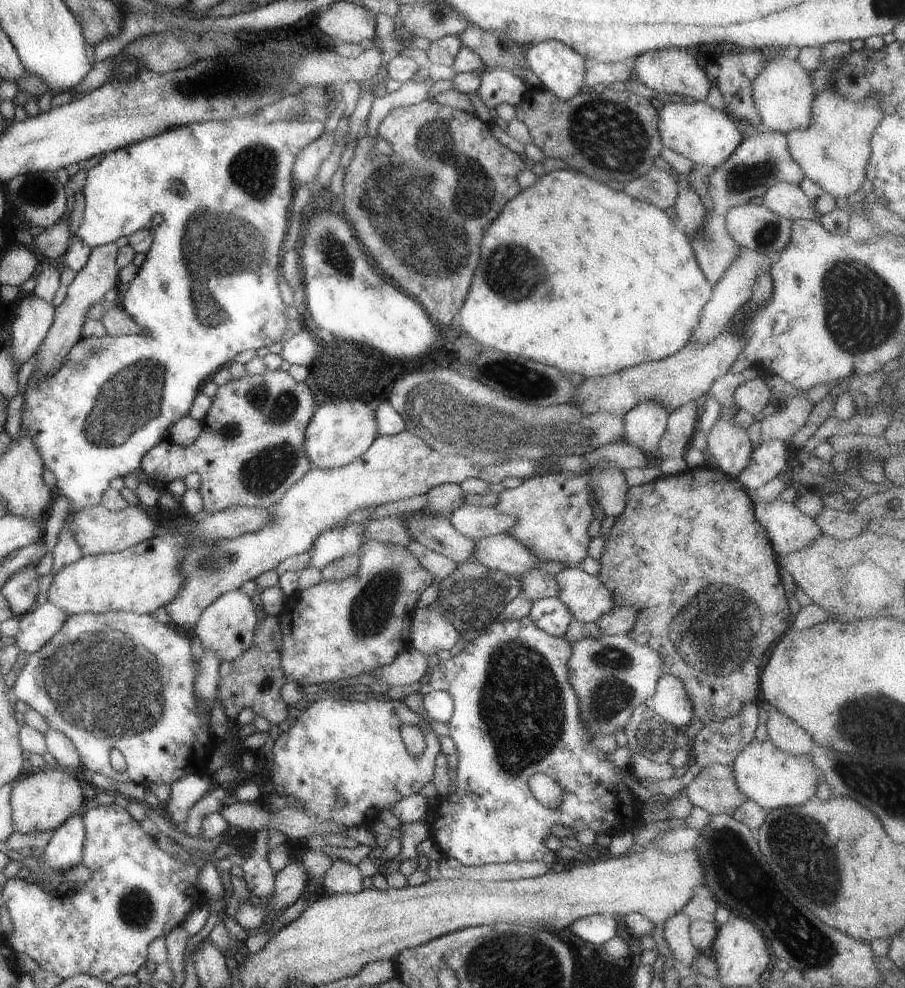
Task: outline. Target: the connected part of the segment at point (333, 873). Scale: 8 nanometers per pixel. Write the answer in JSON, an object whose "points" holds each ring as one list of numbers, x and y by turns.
{"points":[[340,859,333,860,323,877,322,884,333,895,355,894,364,889,357,867]]}

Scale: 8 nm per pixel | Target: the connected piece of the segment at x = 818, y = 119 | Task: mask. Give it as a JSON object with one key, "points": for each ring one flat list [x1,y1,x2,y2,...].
{"points":[[825,88,811,100,811,118,807,128,795,129,785,133,787,136,787,150,791,158,801,168,804,178,815,182,821,190,825,190,831,198,844,198,851,196,861,189,861,183,865,178,865,164,869,158,869,138,875,126,881,122,881,108,877,106,877,96,865,98,863,102,851,102,835,94,831,88]]}

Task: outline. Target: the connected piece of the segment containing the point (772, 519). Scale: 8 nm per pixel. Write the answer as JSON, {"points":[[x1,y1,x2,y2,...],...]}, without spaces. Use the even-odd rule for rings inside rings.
{"points":[[779,499,753,503,757,522,767,531,775,554,801,550,822,534,813,518,801,513,795,504]]}

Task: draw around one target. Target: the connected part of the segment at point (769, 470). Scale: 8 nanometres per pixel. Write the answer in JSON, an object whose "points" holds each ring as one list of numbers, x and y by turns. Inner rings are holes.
{"points":[[766,438,753,447,745,468,736,477,747,490,763,486,783,473,787,464,787,448,783,441]]}

